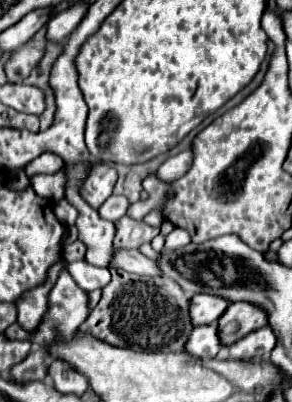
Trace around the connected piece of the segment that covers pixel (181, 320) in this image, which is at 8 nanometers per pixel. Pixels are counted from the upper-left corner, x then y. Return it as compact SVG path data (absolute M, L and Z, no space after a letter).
M110 271L112 281L102 289L98 305L90 311L80 331L108 341L114 347L126 347L134 351L168 351L180 353L186 347L190 329L190 297L182 287L168 277L140 277L124 271Z

